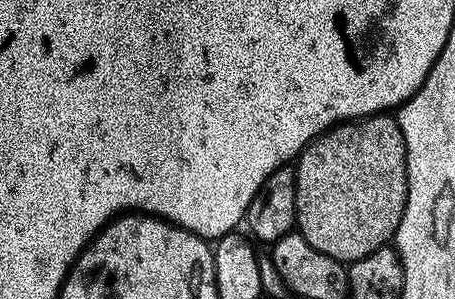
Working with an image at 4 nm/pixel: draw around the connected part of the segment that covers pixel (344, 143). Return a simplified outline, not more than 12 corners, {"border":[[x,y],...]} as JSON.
{"border":[[389,113],[323,132],[295,161],[298,234],[352,263],[407,204]]}

